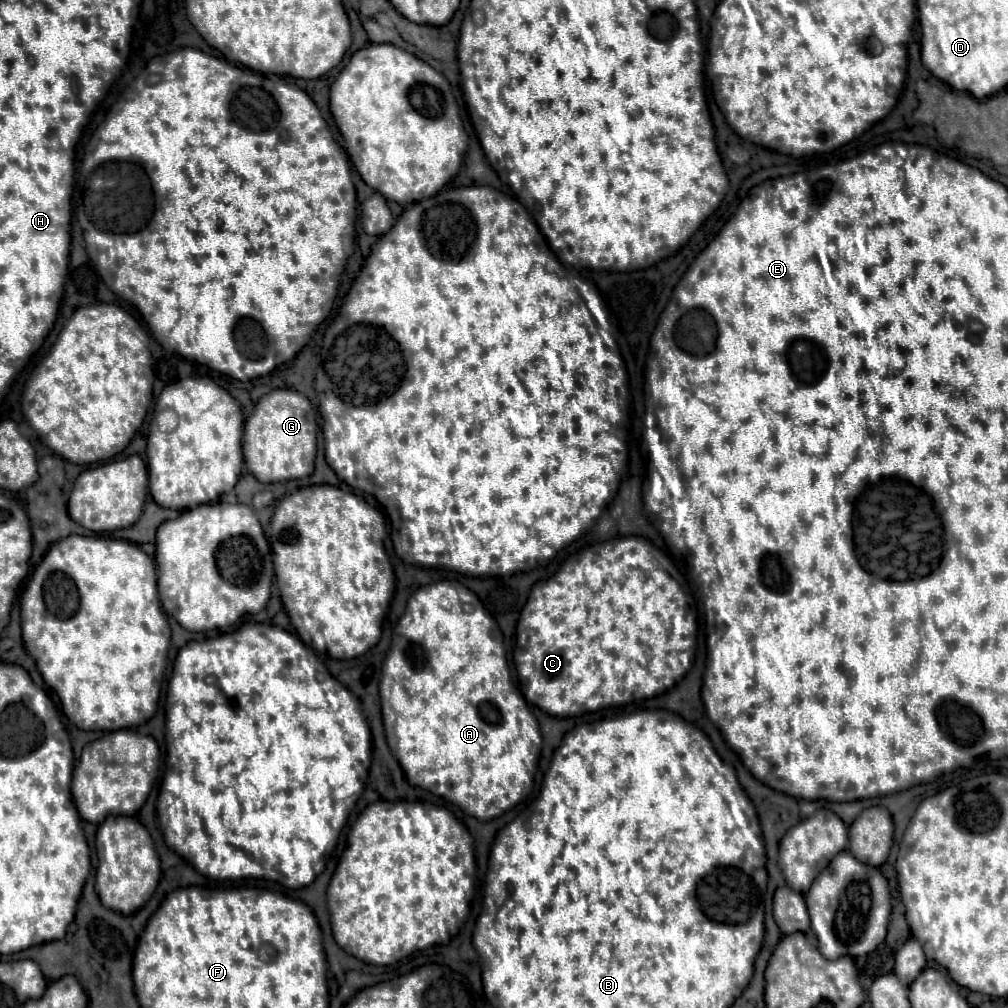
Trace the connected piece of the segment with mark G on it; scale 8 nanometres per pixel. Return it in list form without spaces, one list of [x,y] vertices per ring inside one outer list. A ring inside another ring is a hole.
[[[273,389],[257,401],[253,415],[245,421],[243,455],[247,469],[261,483],[301,479],[311,475],[317,453],[315,433],[317,423],[309,399],[295,389]]]

